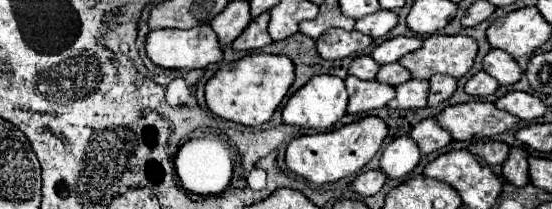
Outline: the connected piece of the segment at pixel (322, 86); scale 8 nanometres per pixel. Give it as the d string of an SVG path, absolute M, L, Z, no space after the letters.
M323 74L323 76L313 76L303 88L299 88L289 98L289 102L283 108L283 122L303 128L313 128L313 130L327 130L345 116L345 110L347 110L345 82L337 76Z

